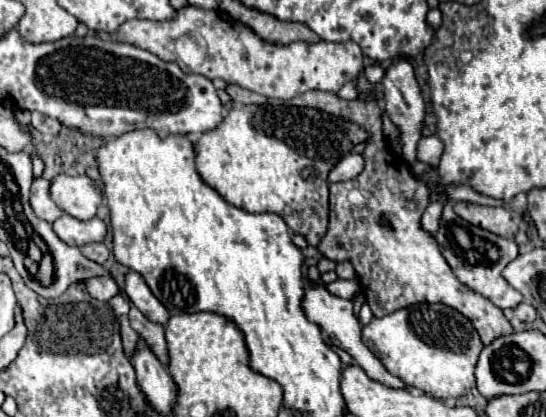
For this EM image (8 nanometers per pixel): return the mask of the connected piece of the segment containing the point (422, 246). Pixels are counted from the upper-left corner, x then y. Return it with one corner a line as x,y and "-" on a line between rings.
309,90
287,104
329,112
357,124
369,134
363,150
363,172
355,180
335,182
329,186
329,230
321,238
321,254
333,262
349,260
353,264
373,316
383,318
385,314
413,304
442,303
467,316
483,344
493,342
493,338
501,334
511,334
513,328
503,312
487,298
481,298
481,294
461,286
439,252
435,238
423,232
421,216
429,206
429,190
413,176
411,166
389,150
381,130
379,104
365,100
341,100
335,94
321,90

